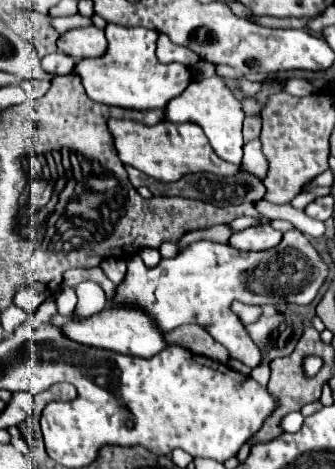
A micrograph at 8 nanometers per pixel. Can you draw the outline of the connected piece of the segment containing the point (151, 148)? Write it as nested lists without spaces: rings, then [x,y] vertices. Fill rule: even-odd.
[[[109,118],[107,120],[109,132],[113,134],[113,142],[117,148],[117,154],[123,164],[133,166],[147,176],[159,180],[159,182],[177,182],[185,174],[195,172],[213,172],[217,176],[233,176],[239,172],[253,174],[255,178],[265,180],[267,174],[267,158],[261,152],[261,142],[253,140],[247,142],[243,148],[243,162],[241,164],[229,164],[223,162],[211,148],[209,142],[205,142],[205,134],[201,134],[199,126],[193,126],[189,122],[175,124],[175,122],[159,122],[155,126],[145,126],[135,120],[121,120],[121,118]]]

